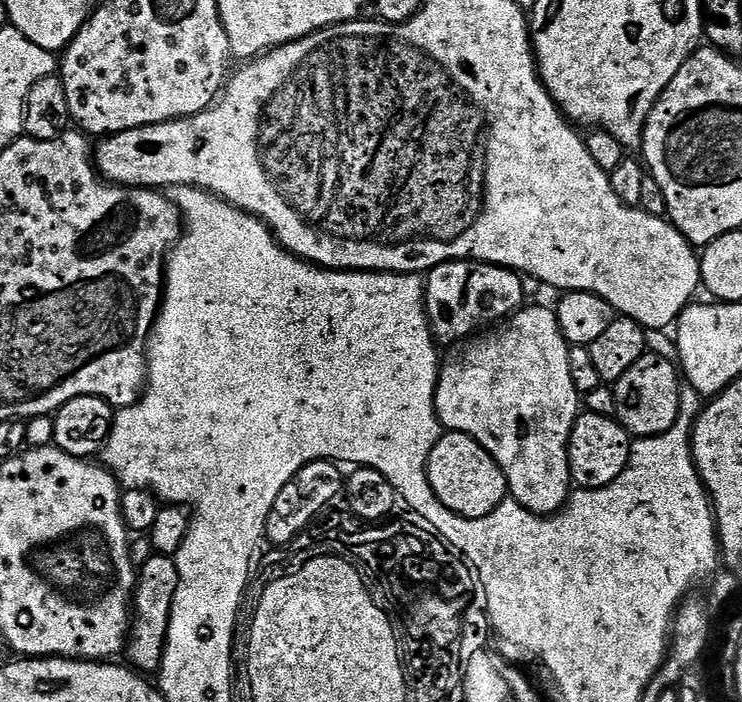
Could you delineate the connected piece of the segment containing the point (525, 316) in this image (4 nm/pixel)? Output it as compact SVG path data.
M549 305L521 307L519 311L513 313L504 323L497 328L481 333L477 336L469 337L466 340L456 341L443 355L440 365L440 376L436 380L436 416L441 425L447 431L461 432L470 438L474 438L481 446L496 459L498 466L504 472L508 480L508 491L511 499L516 500L526 510L535 512L538 516L549 517L559 513L567 505L570 499L570 489L573 487L572 471L568 465L568 439L573 432L574 422L582 411L582 394L571 381L569 364L569 343L560 332L555 309Z

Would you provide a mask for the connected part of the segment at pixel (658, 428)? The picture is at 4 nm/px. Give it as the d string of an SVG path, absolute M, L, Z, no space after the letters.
M645 354L642 358L638 358L638 362L634 362L634 366L630 366L630 370L626 370L626 374L622 374L622 378L616 381L614 387L616 390L615 419L619 420L623 428L628 431L628 435L633 438L662 434L670 430L670 426L674 426L674 422L680 417L682 376L673 361L655 354Z

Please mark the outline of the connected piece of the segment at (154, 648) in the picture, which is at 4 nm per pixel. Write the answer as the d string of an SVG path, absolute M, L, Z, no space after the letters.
M149 555L149 559L143 564L137 579L136 590L133 593L132 623L130 635L126 644L126 657L137 671L144 674L157 673L160 669L161 658L164 656L164 646L168 637L169 614L172 612L174 591L180 581L178 578L175 559L168 556Z

